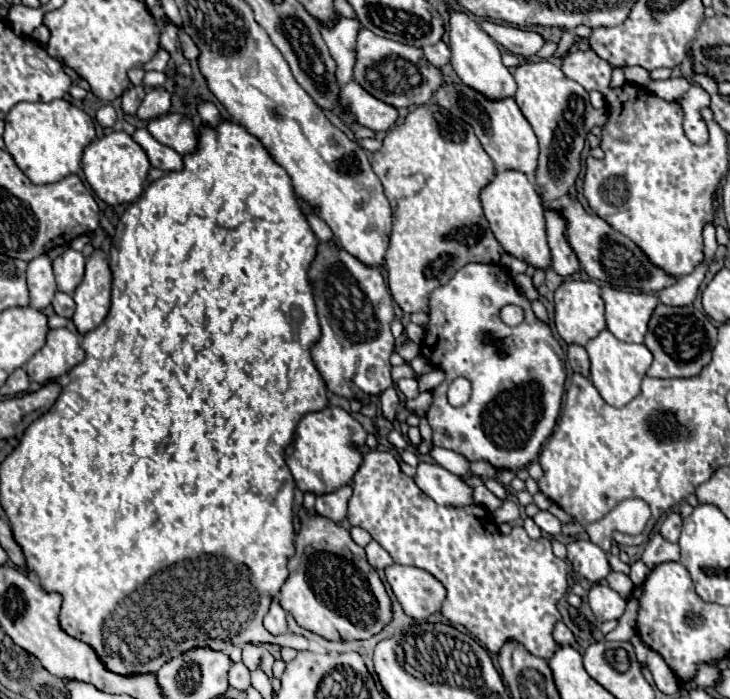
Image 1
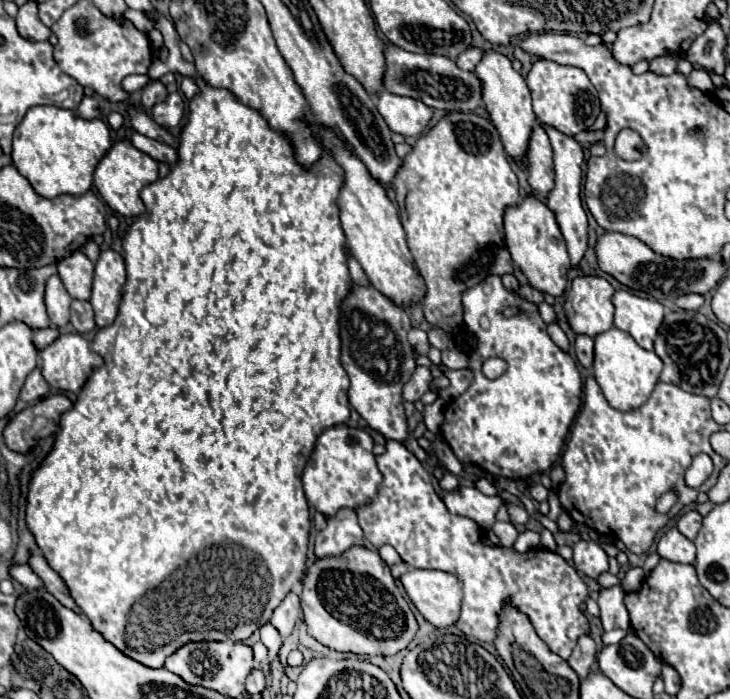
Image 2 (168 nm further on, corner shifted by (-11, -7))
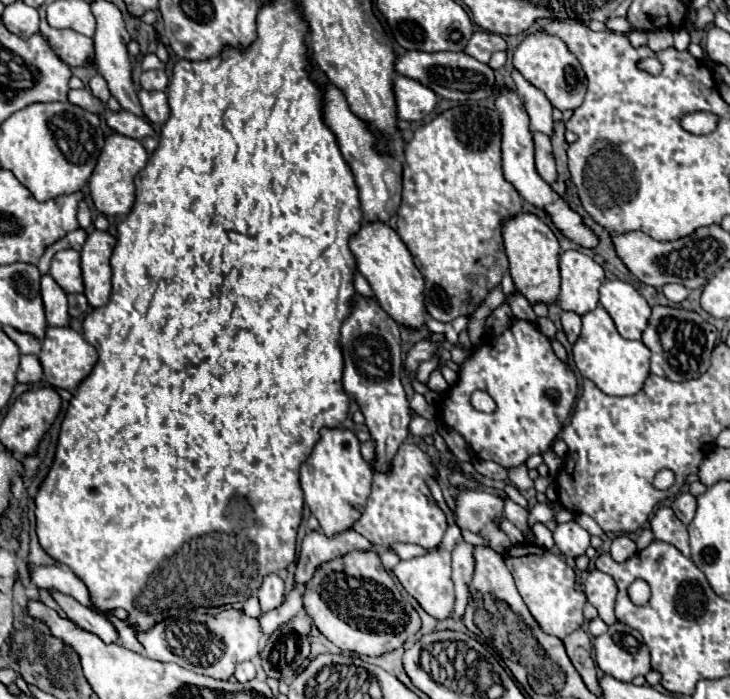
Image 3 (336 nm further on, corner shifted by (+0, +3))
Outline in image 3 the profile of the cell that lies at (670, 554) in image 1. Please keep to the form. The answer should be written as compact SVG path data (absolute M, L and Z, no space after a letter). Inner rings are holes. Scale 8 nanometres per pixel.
M660 506L650 520L650 528L654 532L656 540L668 542L676 546L684 556L690 556L690 546L688 546L688 530L686 526L676 518L674 510L670 506Z

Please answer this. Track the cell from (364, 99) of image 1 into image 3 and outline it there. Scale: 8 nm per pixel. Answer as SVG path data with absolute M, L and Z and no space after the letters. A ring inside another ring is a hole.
M402 74L394 76L394 94L396 94L398 118L408 122L422 120L436 108L438 102L438 96L432 90L428 90L428 86L412 78L404 78Z

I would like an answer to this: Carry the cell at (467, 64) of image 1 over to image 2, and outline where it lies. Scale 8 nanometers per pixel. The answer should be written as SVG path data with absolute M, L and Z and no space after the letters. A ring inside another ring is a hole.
M485 50L481 62L475 68L475 76L481 80L483 86L483 104L499 130L499 136L503 140L505 152L517 160L519 166L523 166L523 156L527 152L527 142L531 136L531 128L537 122L533 108L531 108L531 94L527 88L525 78L513 70L511 60L497 52L497 50Z

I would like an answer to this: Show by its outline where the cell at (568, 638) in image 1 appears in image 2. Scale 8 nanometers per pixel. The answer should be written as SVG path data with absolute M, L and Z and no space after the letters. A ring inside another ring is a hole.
M583 634L577 640L577 646L573 648L573 654L569 656L567 662L577 672L579 678L585 678L591 672L591 664L595 662L595 654L597 654L597 646L595 646L593 638Z

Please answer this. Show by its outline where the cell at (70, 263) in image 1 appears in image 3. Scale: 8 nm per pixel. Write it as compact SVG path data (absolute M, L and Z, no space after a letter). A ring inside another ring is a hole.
M60 250L52 258L50 276L60 284L64 292L84 292L82 270L80 270L80 252Z

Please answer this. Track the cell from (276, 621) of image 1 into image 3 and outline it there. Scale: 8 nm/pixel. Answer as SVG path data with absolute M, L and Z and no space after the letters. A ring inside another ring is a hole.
M278 574L264 576L264 582L262 582L260 590L256 592L256 596L260 600L262 612L278 608L282 604L282 600L284 600L284 580Z

